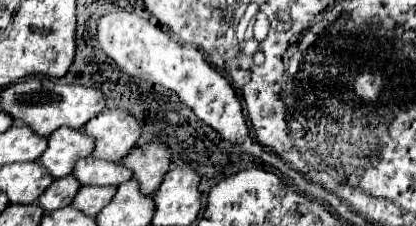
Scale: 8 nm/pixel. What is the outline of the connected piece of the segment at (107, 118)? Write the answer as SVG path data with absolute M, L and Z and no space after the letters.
M105 109L101 115L85 123L81 131L95 139L91 157L111 163L121 161L135 147L141 135L139 123L125 109Z

